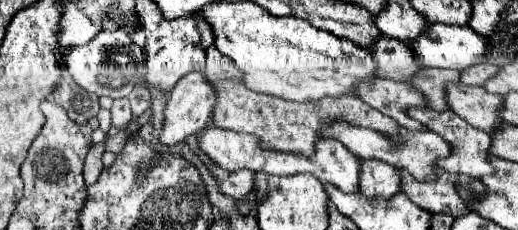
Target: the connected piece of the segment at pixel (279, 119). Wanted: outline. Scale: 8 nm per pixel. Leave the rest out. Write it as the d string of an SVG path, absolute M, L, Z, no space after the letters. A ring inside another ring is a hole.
M214 46L206 50L206 68L202 74L216 90L216 106L212 110L214 126L254 134L258 142L270 150L284 150L284 152L310 156L314 152L316 140L320 140L318 128L328 126L340 118L354 126L372 128L384 134L394 134L398 130L398 124L392 118L386 118L384 114L370 108L356 96L322 98L320 102L290 102L284 98L274 98L274 96L246 90L246 86L240 82L240 72L234 68L230 58L222 56Z

